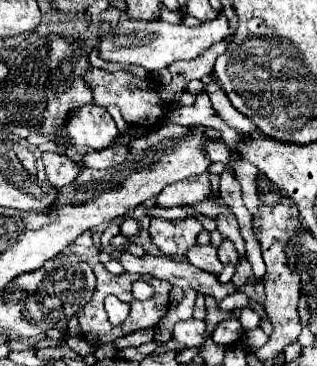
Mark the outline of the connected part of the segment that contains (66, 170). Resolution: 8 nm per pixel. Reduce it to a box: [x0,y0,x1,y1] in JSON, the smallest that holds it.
[41,152,79,188]

